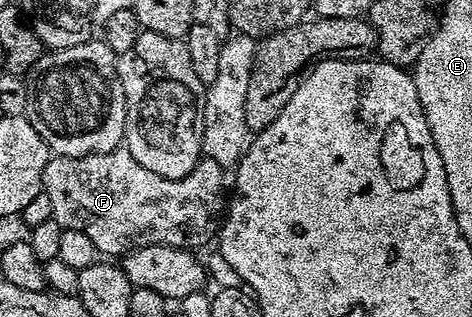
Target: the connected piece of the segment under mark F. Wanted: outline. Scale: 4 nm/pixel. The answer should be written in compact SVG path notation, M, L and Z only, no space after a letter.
M125 148L118 150L110 150L104 154L90 154L89 156L81 156L80 158L64 158L62 156L48 157L47 167L43 173L43 189L42 191L49 196L52 205L51 217L55 219L58 226L64 230L76 230L77 232L85 232L85 236L89 236L89 240L93 240L93 244L97 244L100 255L103 256L122 256L128 254L131 250L136 250L142 246L182 246L184 250L194 251L195 246L199 246L202 242L207 242L216 237L221 229L221 219L225 214L225 198L223 202L223 173L225 167L218 163L217 160L203 156L200 157L198 164L193 168L193 172L189 172L183 178L166 178L165 176L157 176L157 172L149 172L149 168L141 168L141 164L137 164L137 160L133 160L133 156Z

